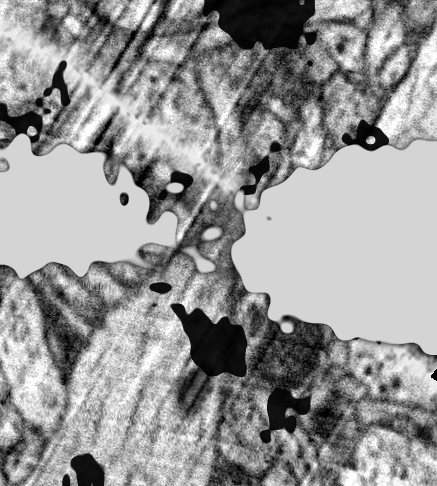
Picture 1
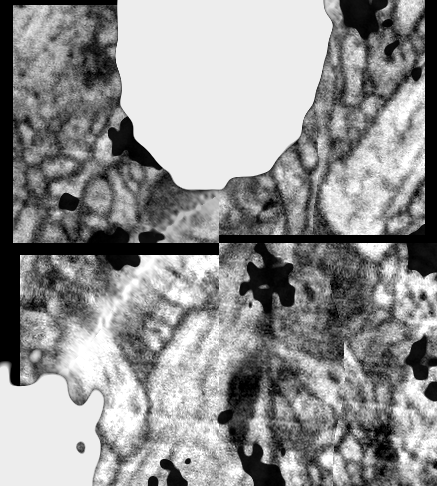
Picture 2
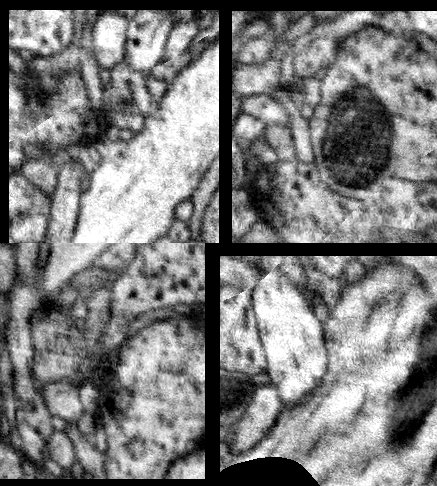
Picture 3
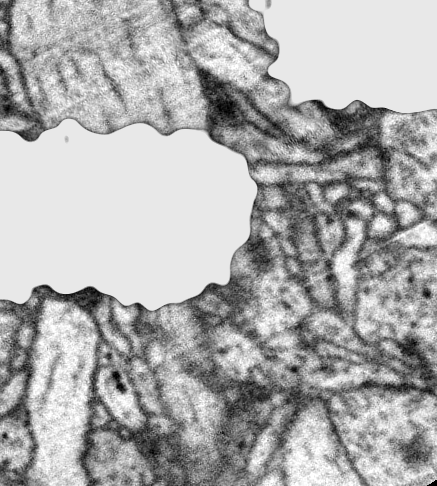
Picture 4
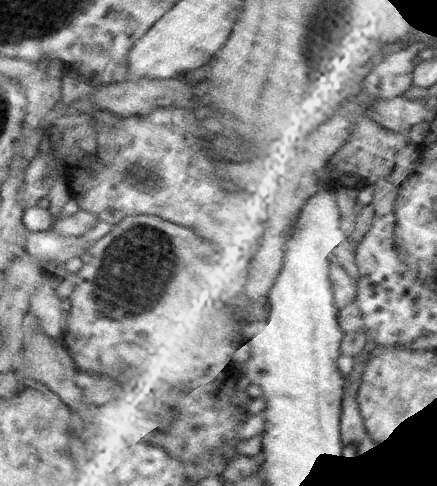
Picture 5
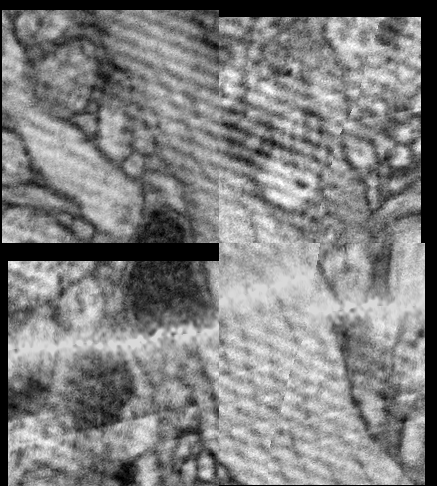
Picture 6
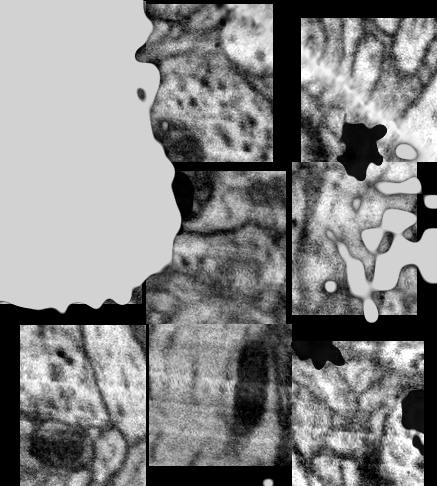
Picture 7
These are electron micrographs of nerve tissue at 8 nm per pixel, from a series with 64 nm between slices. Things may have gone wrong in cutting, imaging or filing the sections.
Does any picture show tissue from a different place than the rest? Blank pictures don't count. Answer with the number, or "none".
none

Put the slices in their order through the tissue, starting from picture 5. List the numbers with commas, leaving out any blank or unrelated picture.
5, 3, 7, 2, 1, 4, 6

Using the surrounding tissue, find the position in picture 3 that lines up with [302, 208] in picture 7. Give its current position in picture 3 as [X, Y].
[83, 177]

